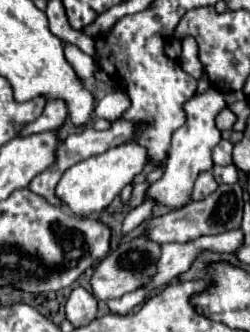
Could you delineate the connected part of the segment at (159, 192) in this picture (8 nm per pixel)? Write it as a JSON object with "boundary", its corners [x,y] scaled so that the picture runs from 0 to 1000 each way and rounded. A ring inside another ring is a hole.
{"boundary":[[[832,265],[808,283],[776,283],[752,307],[736,307],[744,367],[688,398],[688,440],[656,494],[656,530],[592,566],[584,596],[608,596],[632,614],[664,614],[680,627],[720,627],[760,608],[784,530],[816,512],[848,512],[848,446],[880,428],[880,392],[864,386],[856,361],[896,319],[896,289],[864,265]]]}

